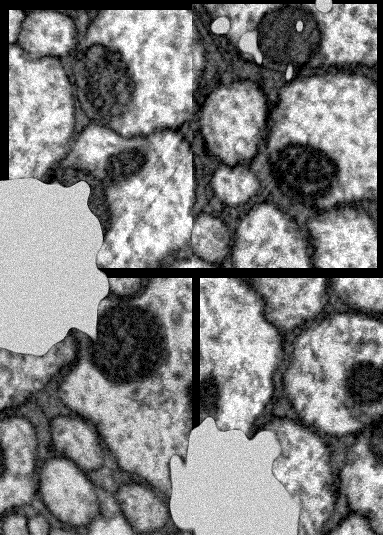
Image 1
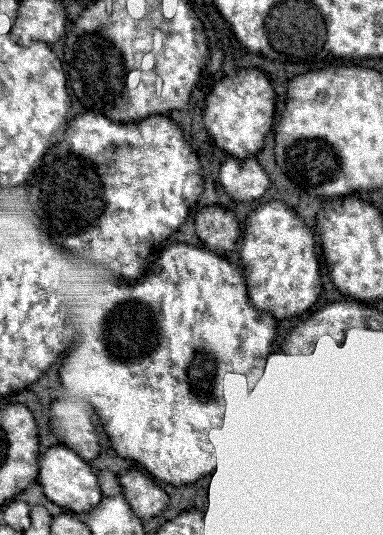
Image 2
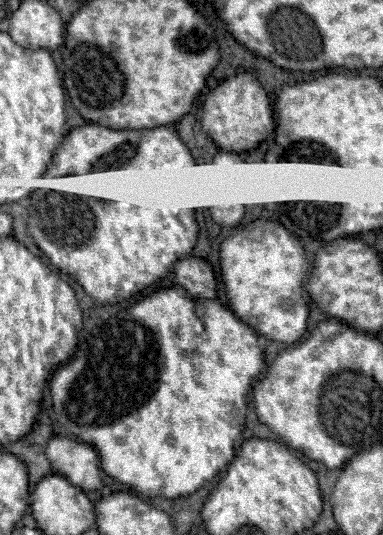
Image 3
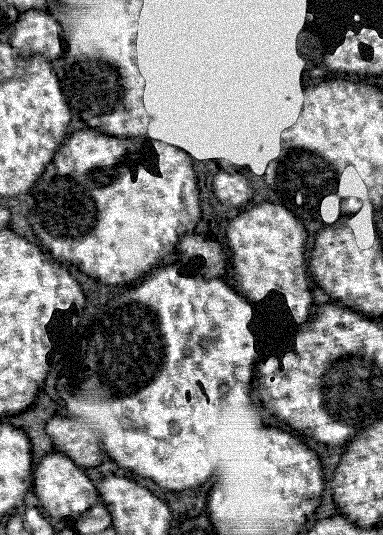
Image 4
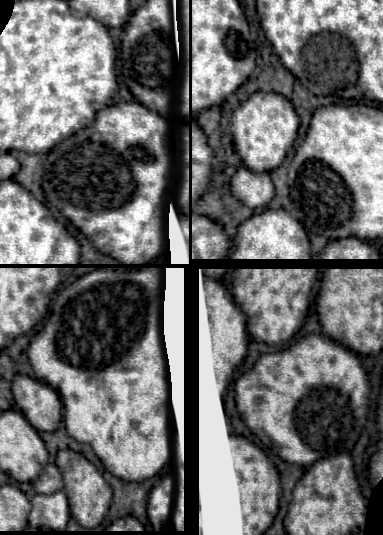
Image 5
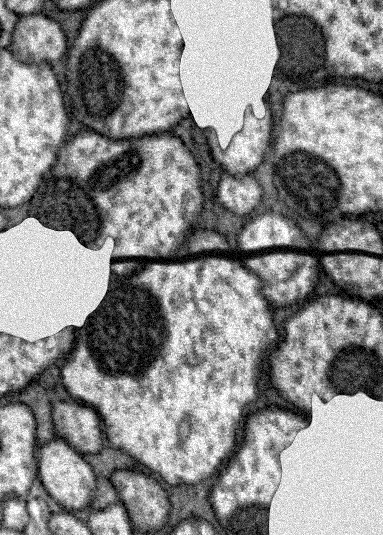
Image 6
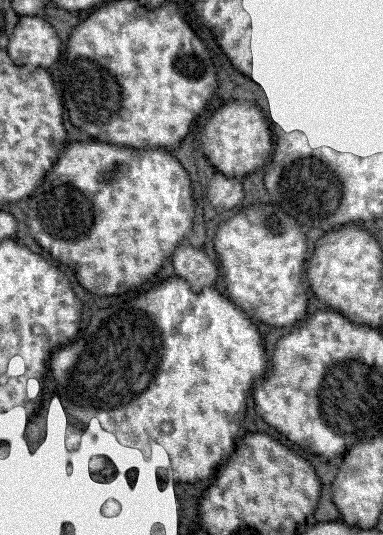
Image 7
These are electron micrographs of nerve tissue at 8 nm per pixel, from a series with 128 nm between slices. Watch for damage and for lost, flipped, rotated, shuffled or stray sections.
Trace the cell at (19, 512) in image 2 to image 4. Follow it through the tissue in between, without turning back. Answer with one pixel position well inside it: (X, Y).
(17, 534)

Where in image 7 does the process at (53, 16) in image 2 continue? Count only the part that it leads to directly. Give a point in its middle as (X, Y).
(34, 44)

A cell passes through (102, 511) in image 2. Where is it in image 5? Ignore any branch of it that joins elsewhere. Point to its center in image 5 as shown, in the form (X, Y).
(53, 513)

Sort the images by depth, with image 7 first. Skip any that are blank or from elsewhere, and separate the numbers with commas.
7, 3, 4, 5, 6, 1, 2

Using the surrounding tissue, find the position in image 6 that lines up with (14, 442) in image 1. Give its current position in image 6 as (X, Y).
(14, 422)

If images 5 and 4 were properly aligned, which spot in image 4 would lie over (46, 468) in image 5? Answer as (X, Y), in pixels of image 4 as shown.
(96, 500)

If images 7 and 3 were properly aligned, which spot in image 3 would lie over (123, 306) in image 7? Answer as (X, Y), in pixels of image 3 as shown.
(122, 319)

